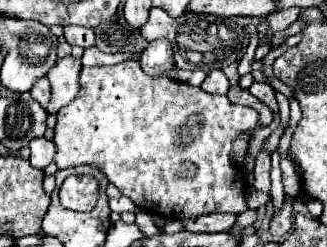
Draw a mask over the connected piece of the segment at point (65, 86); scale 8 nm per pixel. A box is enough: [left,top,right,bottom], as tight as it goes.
[46,56,82,114]

